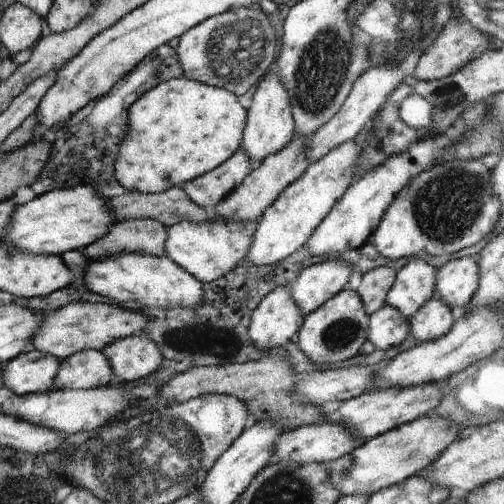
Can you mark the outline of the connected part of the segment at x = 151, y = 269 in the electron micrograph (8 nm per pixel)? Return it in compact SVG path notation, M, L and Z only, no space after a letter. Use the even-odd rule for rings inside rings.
M116 254L98 260L88 260L82 278L88 290L117 302L138 302L145 308L196 308L204 298L203 283L167 256L144 254Z

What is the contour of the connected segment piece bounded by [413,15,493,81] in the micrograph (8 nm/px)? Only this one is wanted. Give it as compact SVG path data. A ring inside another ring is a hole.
M456 15L449 22L446 22L446 26L438 34L438 38L427 48L424 48L413 74L422 81L446 78L457 70L464 68L469 62L482 56L491 47L493 45L490 38L486 38L480 30L476 30L474 26L470 26L468 22L464 22L461 17Z

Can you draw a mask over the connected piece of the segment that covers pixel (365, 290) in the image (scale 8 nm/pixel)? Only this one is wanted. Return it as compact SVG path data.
M390 264L376 267L363 274L357 292L366 314L371 315L386 305L386 295L397 275L394 269L395 266Z

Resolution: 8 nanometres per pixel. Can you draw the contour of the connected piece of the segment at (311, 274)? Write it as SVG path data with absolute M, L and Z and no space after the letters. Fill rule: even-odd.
M326 260L303 268L298 278L289 285L292 300L302 314L310 314L338 294L352 273L353 264L345 260Z

